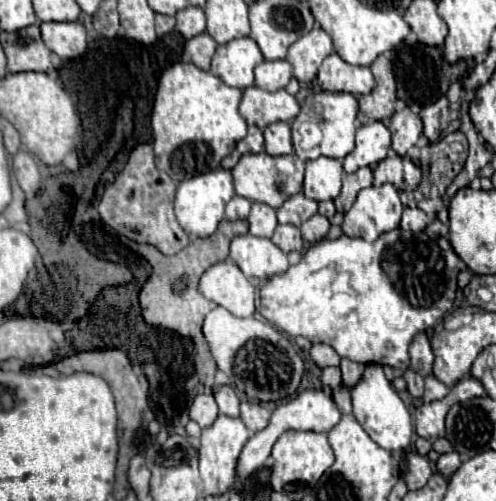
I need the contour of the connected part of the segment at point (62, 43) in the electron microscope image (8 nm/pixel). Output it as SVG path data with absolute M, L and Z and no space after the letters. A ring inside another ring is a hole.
M43 22L45 46L63 60L79 58L87 50L87 32L79 22Z

